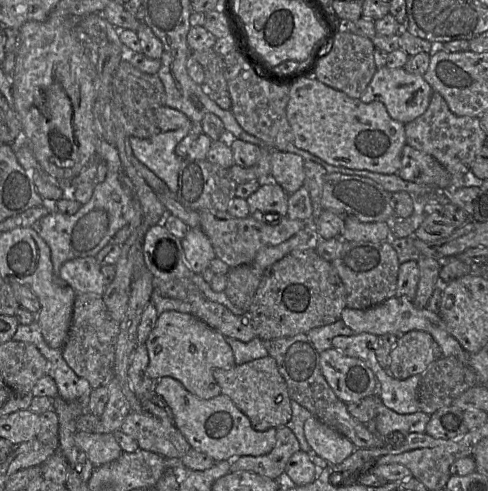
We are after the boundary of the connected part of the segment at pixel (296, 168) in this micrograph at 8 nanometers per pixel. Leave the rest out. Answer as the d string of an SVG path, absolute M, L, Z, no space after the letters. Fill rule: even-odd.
M271 150L270 179L279 184L288 195L293 194L303 186L304 162L303 158L296 154Z

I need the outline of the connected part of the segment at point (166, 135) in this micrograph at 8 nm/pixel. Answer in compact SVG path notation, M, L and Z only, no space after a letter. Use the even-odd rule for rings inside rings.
M192 129L161 131L147 139L129 137L134 156L162 180L172 194L178 190L178 174L183 161L175 153L175 148L191 131Z

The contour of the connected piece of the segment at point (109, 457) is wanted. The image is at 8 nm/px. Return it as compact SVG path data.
M77 431L75 443L85 452L95 468L115 461L123 453L113 433Z

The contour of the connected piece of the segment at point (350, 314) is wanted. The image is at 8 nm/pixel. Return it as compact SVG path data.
M395 295L384 302L367 309L352 309L345 307L340 318L355 334L370 333L376 336L393 334L397 337L412 331L420 330L429 333L439 345L443 357L455 357L466 360L470 355L460 343L447 331L439 313L430 311L427 307L418 308L413 300Z

